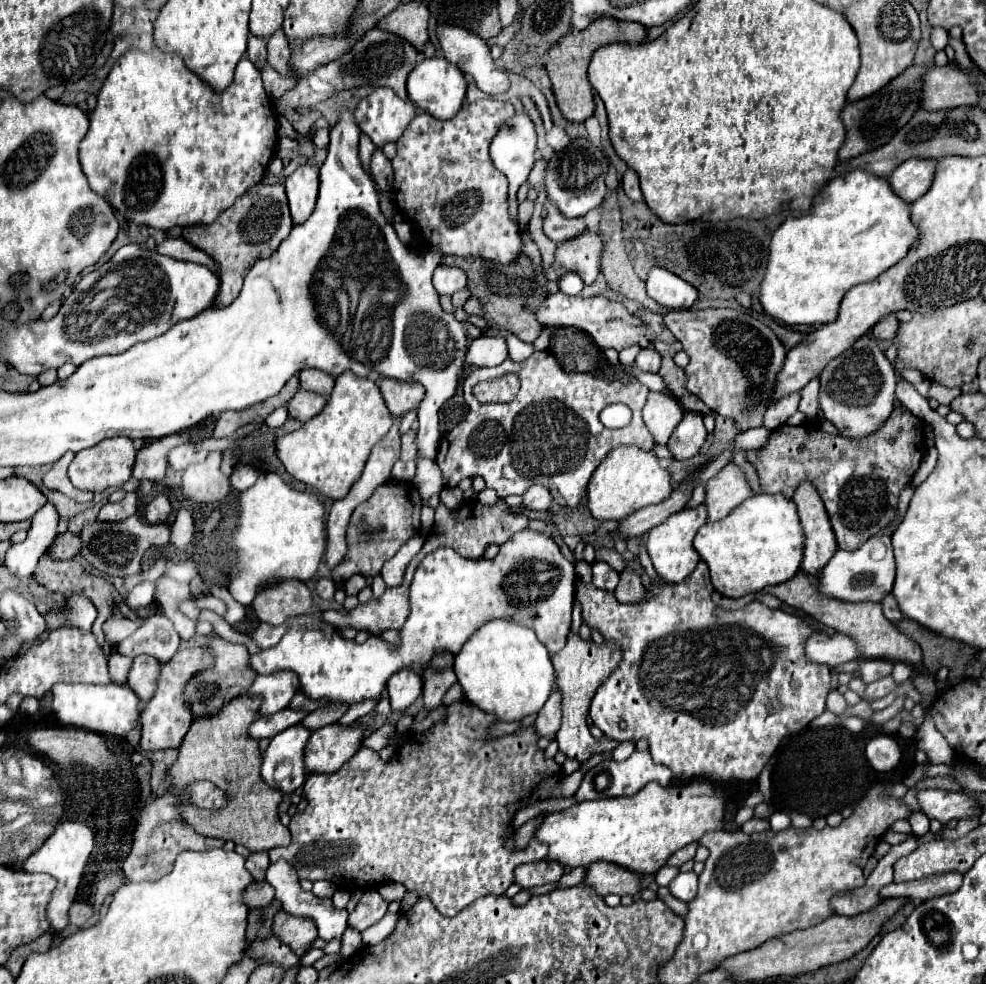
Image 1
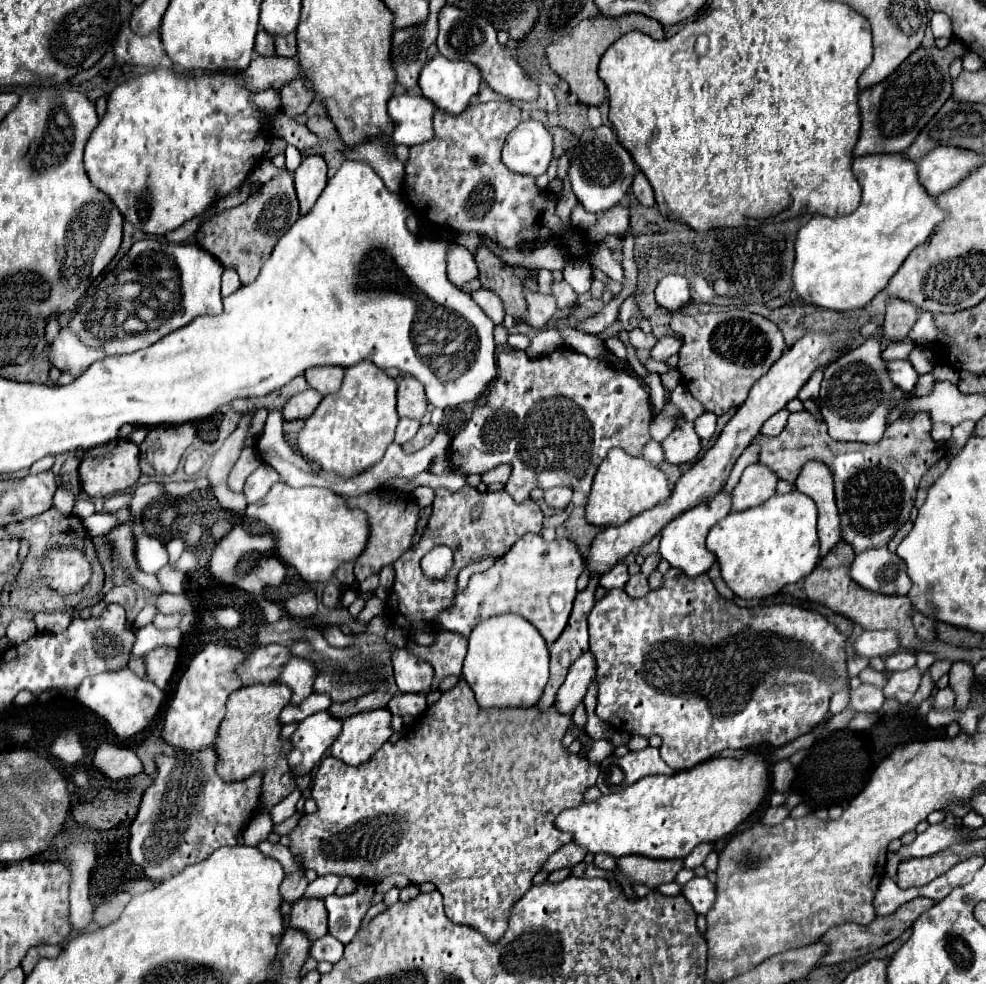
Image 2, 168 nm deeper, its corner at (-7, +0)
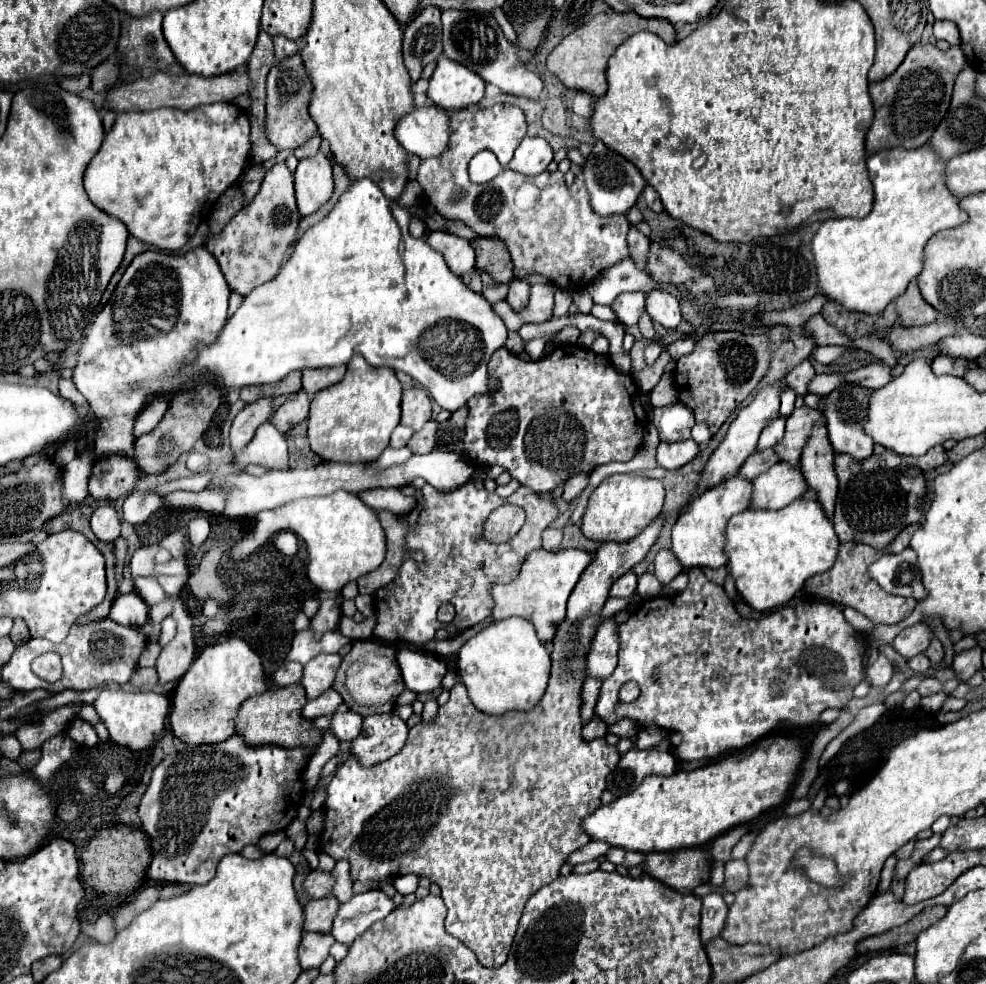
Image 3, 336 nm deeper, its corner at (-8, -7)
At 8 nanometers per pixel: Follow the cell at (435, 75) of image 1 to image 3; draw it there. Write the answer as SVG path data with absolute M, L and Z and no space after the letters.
M441 56L437 60L437 68L429 80L427 96L429 100L443 108L465 108L477 104L485 94L485 82L481 76L465 68L463 64Z

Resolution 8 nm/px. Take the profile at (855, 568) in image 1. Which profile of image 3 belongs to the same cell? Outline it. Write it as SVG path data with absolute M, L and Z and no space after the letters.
M905 548L901 554L881 556L875 564L871 564L869 574L885 592L913 596L915 600L923 600L927 596L917 568L917 554L911 548Z

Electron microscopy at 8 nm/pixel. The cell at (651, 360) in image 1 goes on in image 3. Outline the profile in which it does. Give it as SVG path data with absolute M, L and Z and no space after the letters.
M683 336L683 338L675 340L675 342L669 346L669 354L671 354L671 358L673 358L673 360L679 360L681 356L693 352L697 340L699 340L699 338L695 338L695 336Z

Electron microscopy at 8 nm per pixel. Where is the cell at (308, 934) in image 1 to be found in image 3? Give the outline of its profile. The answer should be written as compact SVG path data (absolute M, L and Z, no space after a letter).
M333 894L321 898L321 900L311 900L305 906L305 930L307 932L331 932L333 926L333 916L337 914L339 902Z

